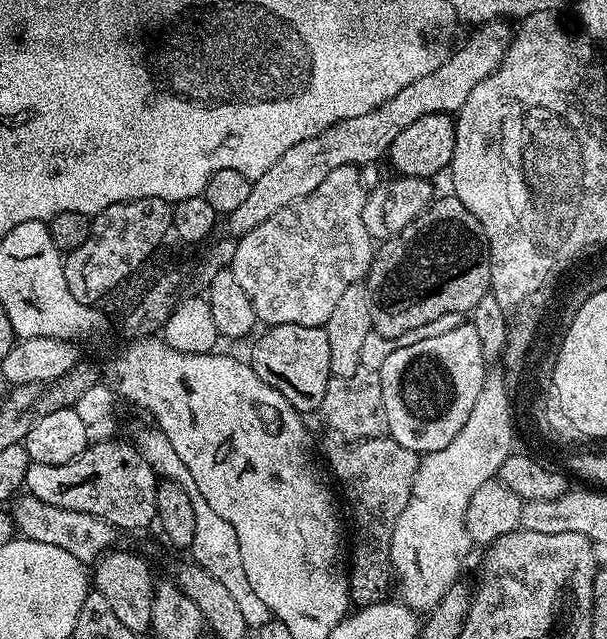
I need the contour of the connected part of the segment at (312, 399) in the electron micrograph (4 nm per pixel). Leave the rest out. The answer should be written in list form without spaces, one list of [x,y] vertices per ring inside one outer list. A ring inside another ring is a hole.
[[[285,323],[272,325],[258,334],[259,342],[249,356],[249,364],[258,377],[289,399],[304,415],[314,414],[325,399],[325,387],[332,377],[329,363],[329,335],[318,325]]]

